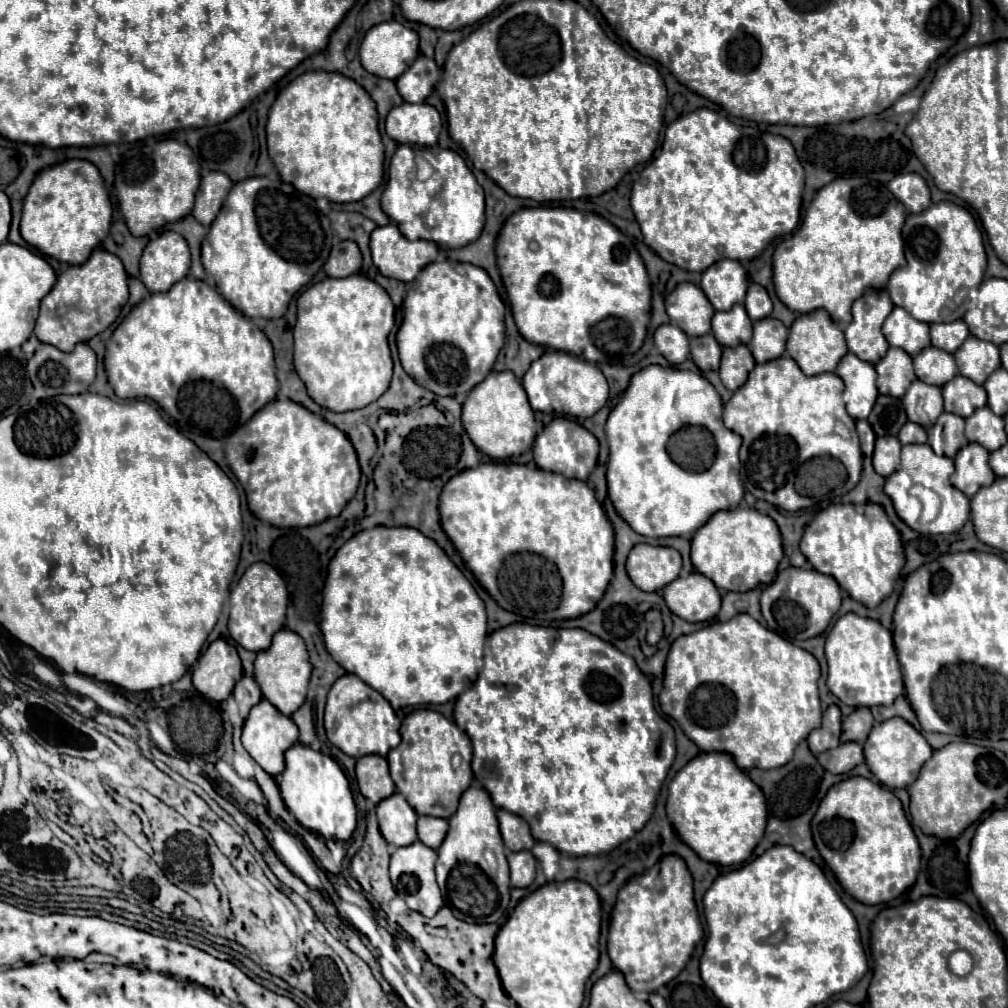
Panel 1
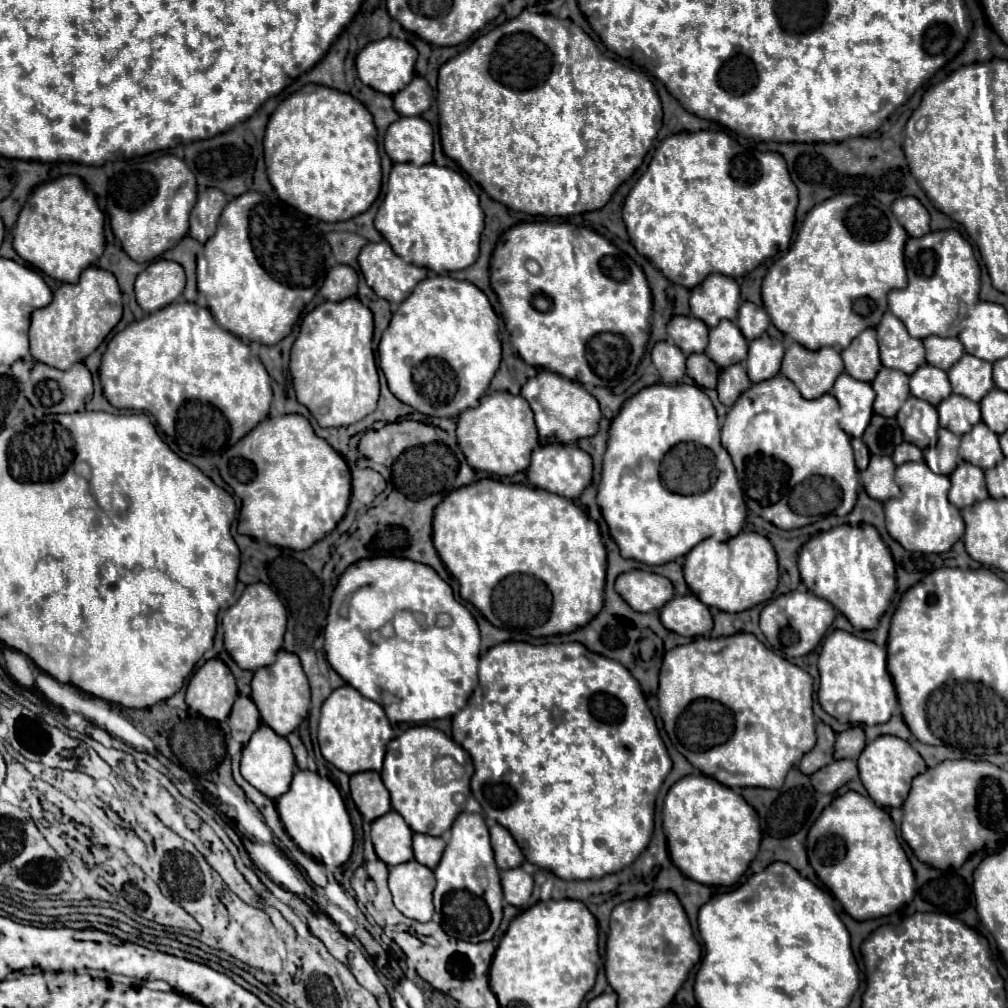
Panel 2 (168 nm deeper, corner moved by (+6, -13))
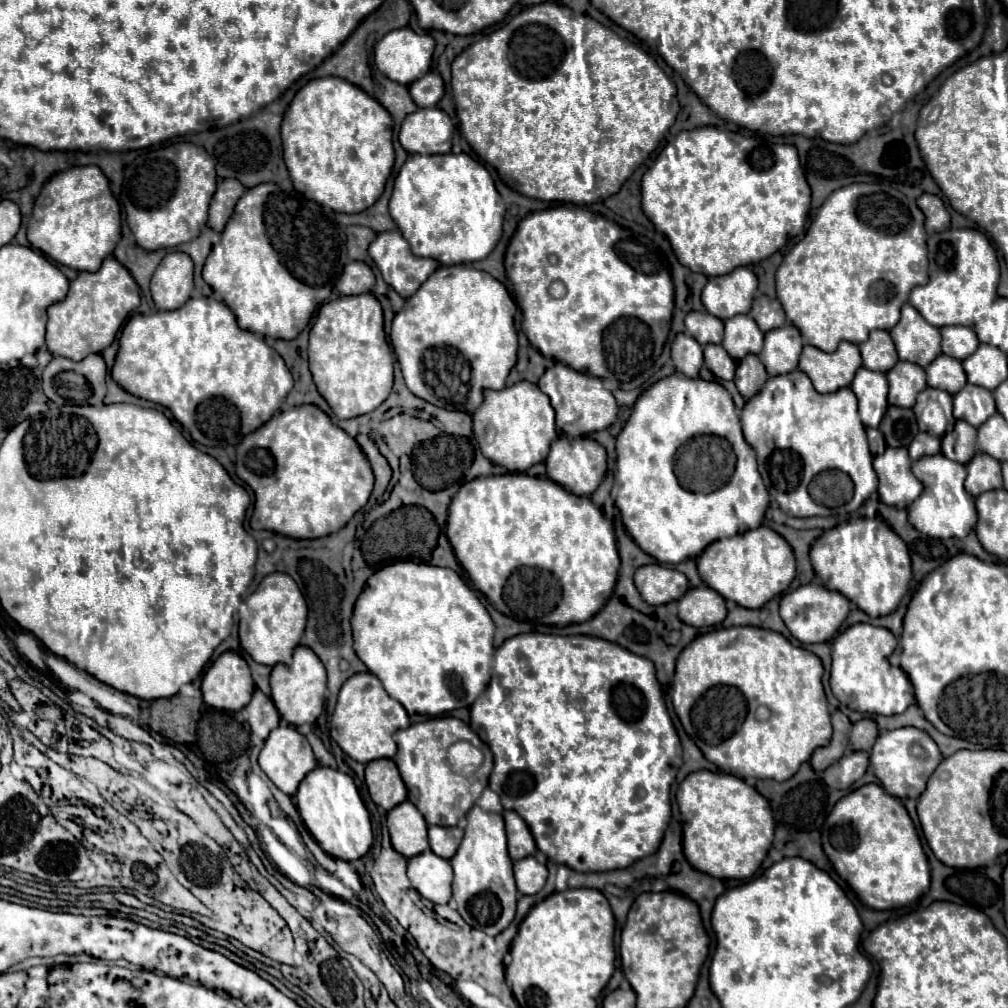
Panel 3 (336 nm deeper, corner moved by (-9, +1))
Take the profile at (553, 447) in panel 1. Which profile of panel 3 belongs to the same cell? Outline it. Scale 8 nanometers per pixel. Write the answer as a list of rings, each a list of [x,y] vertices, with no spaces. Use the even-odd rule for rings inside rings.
[[[557,438],[545,460],[547,476],[577,496],[591,496],[607,472],[605,448],[591,438]]]

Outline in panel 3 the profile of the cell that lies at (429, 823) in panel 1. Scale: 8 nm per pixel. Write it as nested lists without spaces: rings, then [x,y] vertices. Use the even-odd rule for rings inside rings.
[[[429,826],[429,846],[437,856],[445,860],[451,860],[451,856],[457,852],[461,838],[463,838],[463,828],[459,826],[451,826],[451,828]]]

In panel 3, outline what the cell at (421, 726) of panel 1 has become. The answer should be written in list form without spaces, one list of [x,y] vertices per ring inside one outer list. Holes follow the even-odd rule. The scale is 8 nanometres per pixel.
[[[451,716],[431,718],[425,722],[413,724],[405,730],[399,730],[399,732],[395,732],[395,742],[397,742],[399,750],[393,760],[407,786],[409,800],[419,808],[419,812],[423,814],[423,818],[429,824],[457,826],[457,822],[477,802],[483,788],[487,788],[489,774],[493,768],[493,754],[491,754],[489,746],[485,742],[481,742],[479,736],[465,722],[451,718]],[[459,740],[467,740],[467,742],[459,742]],[[483,756],[485,756],[485,762],[483,762]],[[481,762],[483,762],[483,766],[481,766]],[[479,766],[481,766],[481,770],[477,772]],[[473,772],[477,772],[477,774],[473,774]],[[467,774],[473,774],[473,776],[467,778]],[[443,818],[445,818],[445,822],[441,822]]]

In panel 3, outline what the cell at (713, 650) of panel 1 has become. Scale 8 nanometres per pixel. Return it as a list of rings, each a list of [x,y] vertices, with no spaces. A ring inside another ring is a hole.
[[[733,626],[717,628],[695,638],[679,654],[670,695],[685,732],[699,746],[703,756],[721,772],[739,778],[767,778],[783,782],[811,758],[815,748],[821,748],[831,740],[831,720],[821,678],[821,660],[805,648],[793,646],[785,636],[755,626]],[[759,706],[769,708],[769,720],[755,720],[755,710]]]

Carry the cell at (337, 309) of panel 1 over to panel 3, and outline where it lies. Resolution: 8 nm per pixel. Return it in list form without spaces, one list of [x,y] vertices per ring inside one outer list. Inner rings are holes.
[[[373,294],[341,296],[321,306],[309,334],[309,370],[337,418],[355,418],[381,406],[393,386],[393,350],[383,332],[383,310]]]

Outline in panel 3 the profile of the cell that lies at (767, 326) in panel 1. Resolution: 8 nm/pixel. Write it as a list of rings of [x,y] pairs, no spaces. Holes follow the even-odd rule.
[[[793,324],[775,328],[765,334],[765,346],[759,354],[769,376],[781,376],[797,370],[799,354],[803,348],[803,338]]]

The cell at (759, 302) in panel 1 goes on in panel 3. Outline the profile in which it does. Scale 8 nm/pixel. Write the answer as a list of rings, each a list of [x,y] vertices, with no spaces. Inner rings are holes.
[[[763,294],[755,298],[755,304],[749,314],[759,324],[761,332],[769,332],[771,328],[781,328],[787,322],[779,300],[763,296]]]

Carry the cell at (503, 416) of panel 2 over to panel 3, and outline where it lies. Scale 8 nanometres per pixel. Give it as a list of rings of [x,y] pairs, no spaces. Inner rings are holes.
[[[517,382],[503,390],[487,390],[481,408],[473,414],[473,432],[487,460],[505,466],[509,472],[525,472],[547,458],[551,442],[557,438],[555,412],[549,396],[537,384]]]

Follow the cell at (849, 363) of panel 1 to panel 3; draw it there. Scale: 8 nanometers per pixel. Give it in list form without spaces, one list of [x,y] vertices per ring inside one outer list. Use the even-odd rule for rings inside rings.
[[[859,368],[851,384],[851,390],[855,392],[859,400],[861,422],[869,428],[877,428],[889,406],[887,404],[887,376],[883,372]]]

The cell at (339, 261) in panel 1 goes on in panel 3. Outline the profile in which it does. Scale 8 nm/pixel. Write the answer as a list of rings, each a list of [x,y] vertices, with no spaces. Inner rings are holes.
[[[349,262],[343,268],[341,278],[338,278],[335,283],[335,288],[343,296],[371,292],[373,286],[375,286],[375,276],[373,276],[373,270],[365,262]]]

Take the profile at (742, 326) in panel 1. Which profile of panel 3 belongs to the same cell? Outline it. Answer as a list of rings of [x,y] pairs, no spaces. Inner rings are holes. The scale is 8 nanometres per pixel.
[[[749,314],[733,316],[725,322],[723,348],[733,360],[743,360],[747,354],[759,354],[763,348],[763,332]]]

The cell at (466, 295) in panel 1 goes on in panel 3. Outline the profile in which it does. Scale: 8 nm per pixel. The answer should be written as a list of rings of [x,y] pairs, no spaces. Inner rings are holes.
[[[439,266],[405,302],[405,308],[393,318],[391,346],[401,364],[407,388],[445,410],[459,410],[473,414],[483,402],[483,390],[503,390],[507,374],[517,360],[517,332],[515,332],[515,302],[507,288],[491,274],[475,270],[473,266]]]

